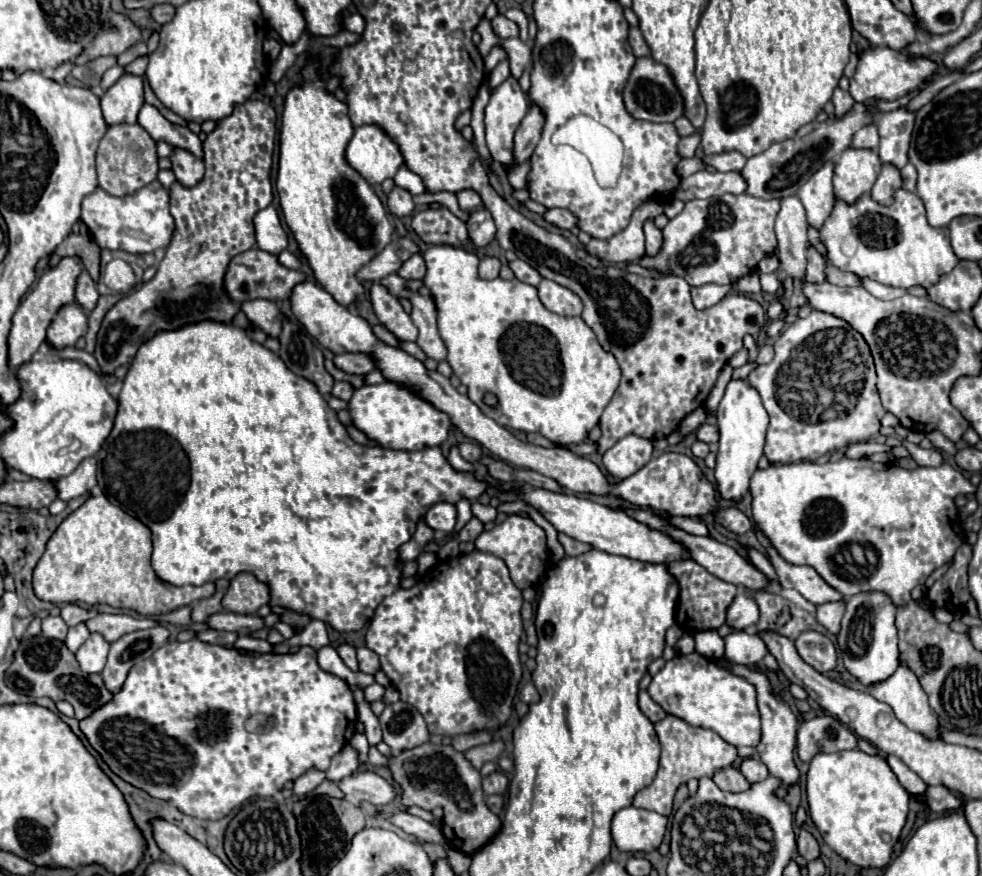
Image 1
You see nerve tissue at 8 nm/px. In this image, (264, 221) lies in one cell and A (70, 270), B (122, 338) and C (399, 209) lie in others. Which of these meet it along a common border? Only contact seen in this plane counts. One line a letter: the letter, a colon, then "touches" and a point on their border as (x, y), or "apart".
A: apart
B: touches (253, 222)
C: apart

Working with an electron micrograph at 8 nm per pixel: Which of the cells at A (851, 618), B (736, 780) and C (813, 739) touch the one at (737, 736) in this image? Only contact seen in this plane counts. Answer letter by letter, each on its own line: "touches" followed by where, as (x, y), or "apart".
A: apart
B: apart
C: apart

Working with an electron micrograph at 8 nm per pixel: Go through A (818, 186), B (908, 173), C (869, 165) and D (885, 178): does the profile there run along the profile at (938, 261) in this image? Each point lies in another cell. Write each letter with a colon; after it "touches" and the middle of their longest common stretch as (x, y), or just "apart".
A: touches (829, 215)
B: touches (907, 189)
C: touches (854, 201)
D: touches (880, 203)

